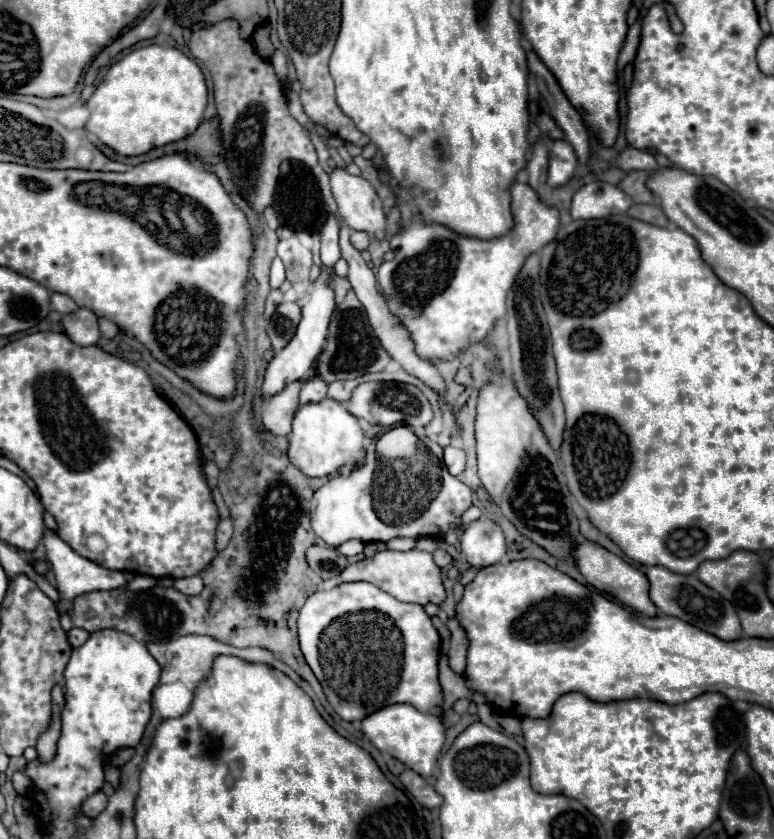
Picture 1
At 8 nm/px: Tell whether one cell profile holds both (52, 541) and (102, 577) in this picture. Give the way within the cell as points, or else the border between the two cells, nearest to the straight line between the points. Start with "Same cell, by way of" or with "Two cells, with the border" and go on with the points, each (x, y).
Same cell, by way of (68, 582)

